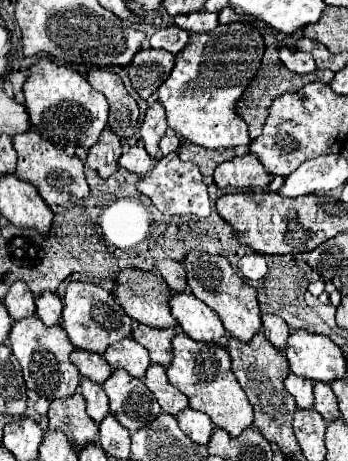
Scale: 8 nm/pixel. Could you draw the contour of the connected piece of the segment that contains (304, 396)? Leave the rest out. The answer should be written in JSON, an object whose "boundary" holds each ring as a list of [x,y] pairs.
{"boundary":[[[290,372],[290,376],[286,376],[284,386],[286,386],[286,390],[294,396],[298,408],[312,408],[314,394],[312,394],[312,382],[310,382],[308,378],[294,376],[294,374]]]}

